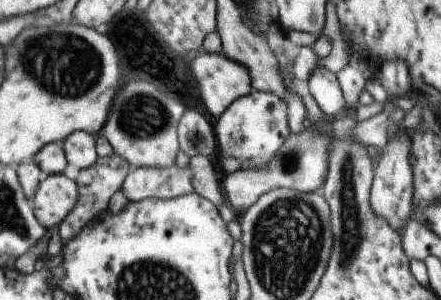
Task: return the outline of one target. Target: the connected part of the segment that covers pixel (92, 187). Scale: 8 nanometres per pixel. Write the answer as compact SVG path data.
M111 153L105 157L97 157L97 161L87 169L71 172L74 182L77 183L79 198L74 210L57 226L62 244L61 248L63 248L81 227L90 222L95 214L106 211L110 196L117 190L121 190L122 181L129 170L130 166L128 166L126 161L123 161L117 154Z

